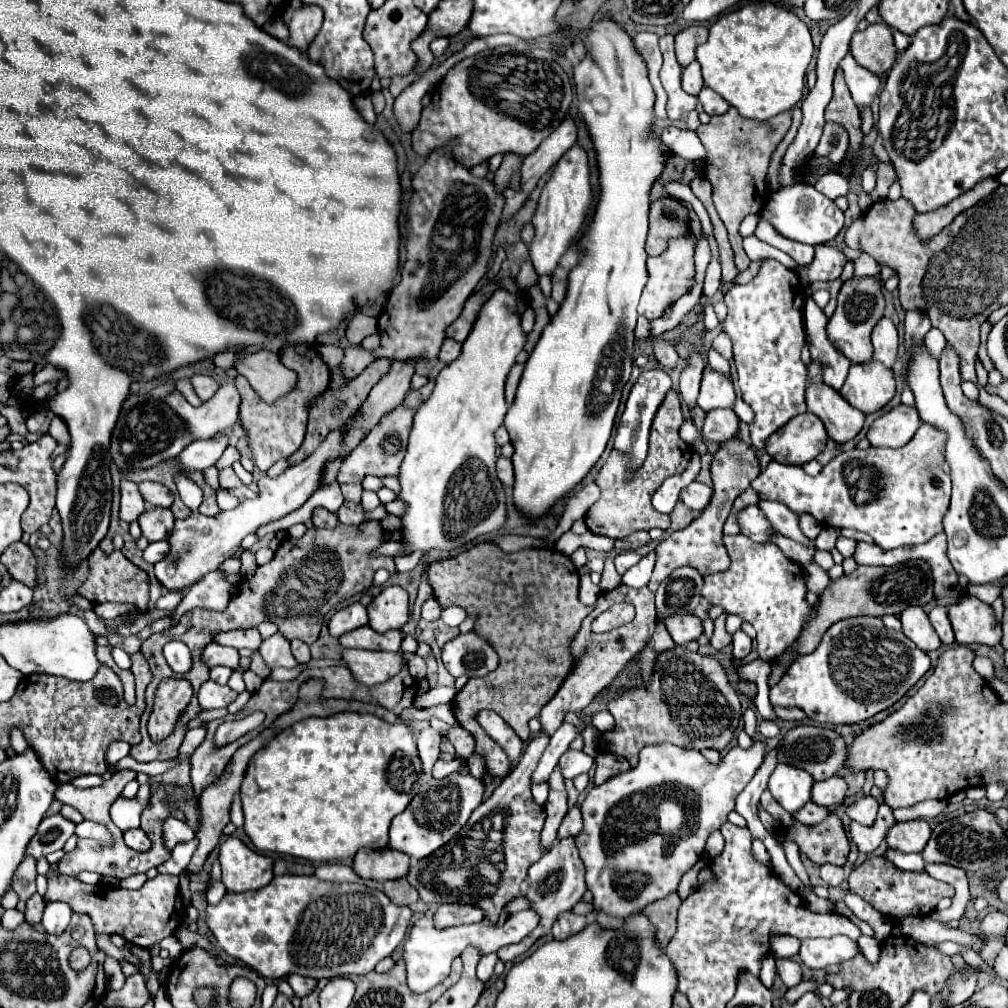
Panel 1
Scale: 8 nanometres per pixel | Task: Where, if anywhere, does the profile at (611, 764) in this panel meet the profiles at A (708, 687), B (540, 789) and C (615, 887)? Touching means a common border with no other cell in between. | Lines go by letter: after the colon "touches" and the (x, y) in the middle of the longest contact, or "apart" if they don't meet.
A: touches (617, 756)
B: apart
C: touches (613, 776)

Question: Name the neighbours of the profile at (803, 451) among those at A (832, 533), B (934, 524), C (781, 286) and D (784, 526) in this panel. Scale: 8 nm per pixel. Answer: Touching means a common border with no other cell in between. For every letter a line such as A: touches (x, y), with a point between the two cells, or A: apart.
A: apart
B: touches (786, 464)
C: touches (776, 431)
D: apart

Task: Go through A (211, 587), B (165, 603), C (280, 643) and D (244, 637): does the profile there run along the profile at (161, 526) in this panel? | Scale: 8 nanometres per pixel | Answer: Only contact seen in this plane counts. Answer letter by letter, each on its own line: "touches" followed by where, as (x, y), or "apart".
A: apart
B: apart
C: apart
D: apart

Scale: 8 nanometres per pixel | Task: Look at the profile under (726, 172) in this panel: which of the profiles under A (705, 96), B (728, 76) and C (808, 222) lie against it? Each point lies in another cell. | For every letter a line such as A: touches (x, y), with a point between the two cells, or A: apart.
A: touches (723, 113)
B: touches (755, 119)
C: touches (765, 203)

